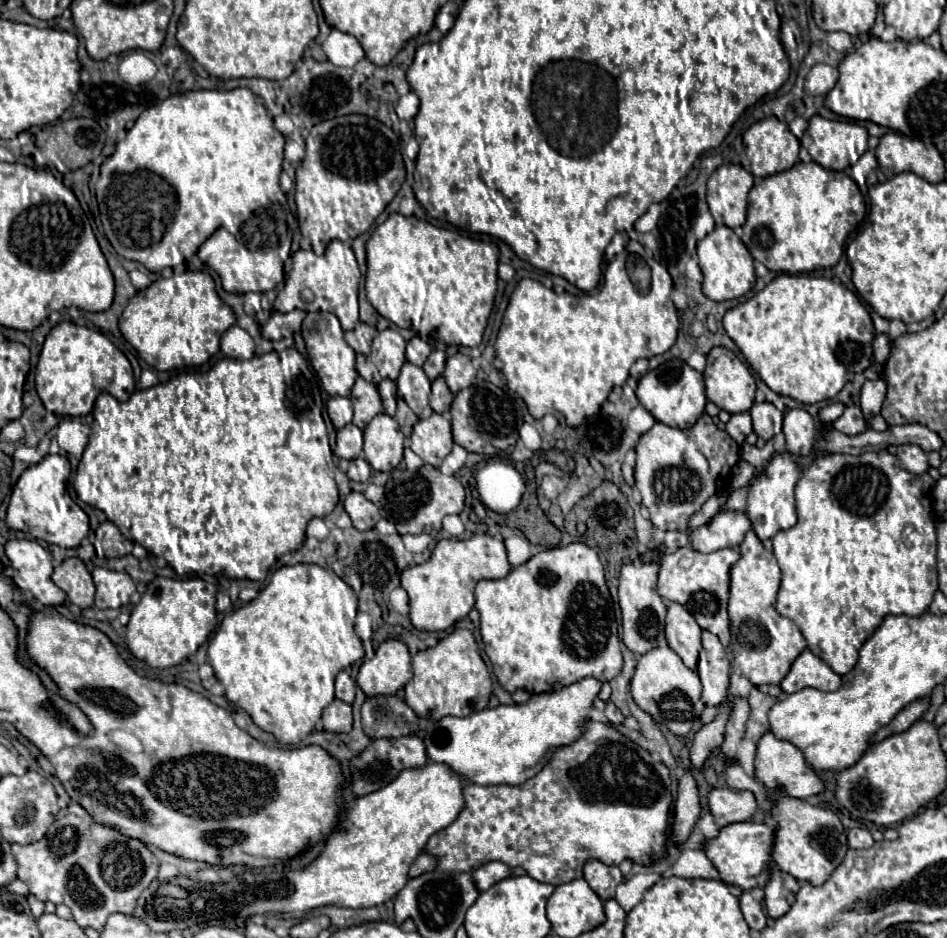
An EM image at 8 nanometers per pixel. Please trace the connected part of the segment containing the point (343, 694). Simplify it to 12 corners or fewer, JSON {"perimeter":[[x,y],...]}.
{"perimeter":[[346,671],[336,677],[336,699],[352,703],[356,682]]}

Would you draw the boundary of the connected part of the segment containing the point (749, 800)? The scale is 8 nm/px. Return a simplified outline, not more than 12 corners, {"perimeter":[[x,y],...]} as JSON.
{"perimeter":[[710,789],[708,805],[718,827],[756,813],[750,791]]}

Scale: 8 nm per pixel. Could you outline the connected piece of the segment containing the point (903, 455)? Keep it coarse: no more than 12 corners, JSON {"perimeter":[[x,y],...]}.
{"perimeter":[[900,445],[900,465],[914,475],[930,467],[928,455],[918,445]]}

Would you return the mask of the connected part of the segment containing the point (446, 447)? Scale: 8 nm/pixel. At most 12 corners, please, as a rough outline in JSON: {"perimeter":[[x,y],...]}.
{"perimeter":[[432,413],[414,425],[410,449],[440,467],[450,453],[450,421]]}

